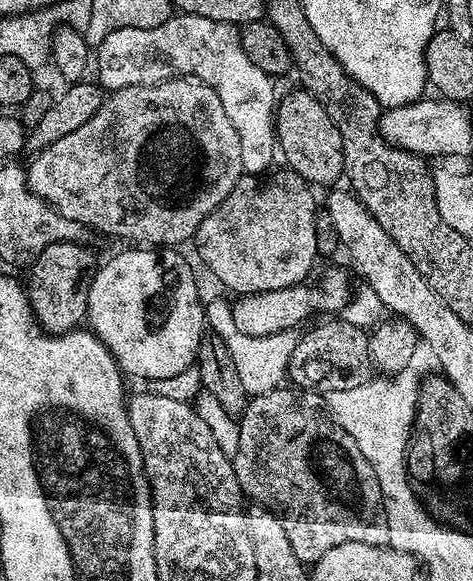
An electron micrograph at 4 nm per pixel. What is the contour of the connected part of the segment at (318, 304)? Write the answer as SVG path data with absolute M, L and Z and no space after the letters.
M329 272L318 284L312 284L306 282L283 290L271 290L240 297L233 304L233 317L239 330L243 330L243 334L252 336L270 336L297 330L301 328L299 326L304 320L311 319L316 312L337 314L350 301L351 287L349 288L349 276L345 272Z

